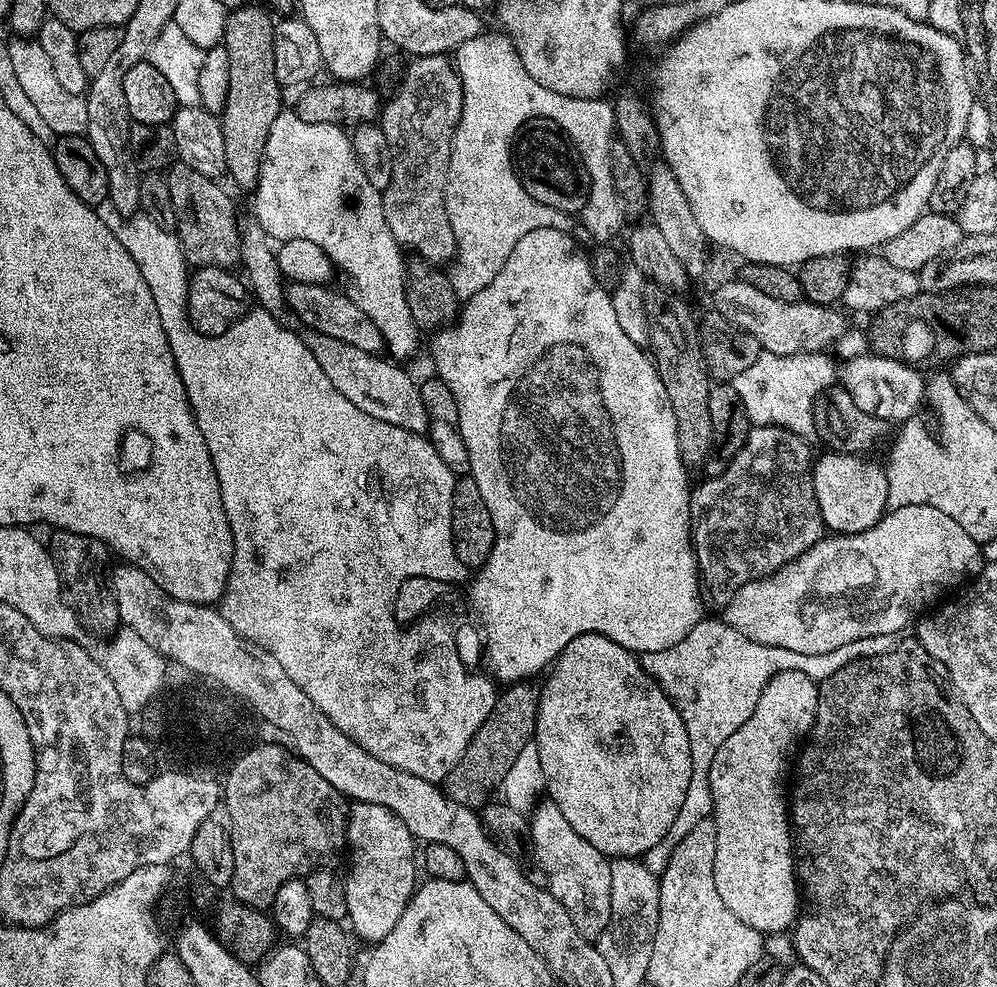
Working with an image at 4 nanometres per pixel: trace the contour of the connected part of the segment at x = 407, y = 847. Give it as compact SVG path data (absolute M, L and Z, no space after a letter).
M356 802L351 805L348 814L348 835L346 837L347 847L352 847L352 869L349 870L348 876L344 880L344 889L346 890L346 917L347 923L352 923L352 928L364 940L372 940L371 942L379 942L382 938L386 938L386 934L390 934L390 930L394 930L394 922L398 922L398 918L402 918L402 910L406 910L406 906L410 902L413 892L418 887L418 879L416 880L416 868L418 872L418 847L417 841L414 839L412 832L406 826L406 822L402 822L402 818L398 818L398 814L394 814L386 806L378 806L377 804L364 804Z

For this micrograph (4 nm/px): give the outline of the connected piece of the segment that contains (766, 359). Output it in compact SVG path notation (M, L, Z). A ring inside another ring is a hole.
M761 351L753 366L732 381L733 388L744 402L749 423L755 427L778 425L812 442L817 439L813 420L813 404L818 394L833 387L838 378L835 359L824 352L802 352L799 356L783 356Z

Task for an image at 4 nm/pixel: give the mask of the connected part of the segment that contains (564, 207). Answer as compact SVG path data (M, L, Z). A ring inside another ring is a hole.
M541 116L526 121L514 145L514 163L524 189L538 203L569 214L580 214L586 206L591 188L590 174L586 172L580 151L560 129L558 122Z

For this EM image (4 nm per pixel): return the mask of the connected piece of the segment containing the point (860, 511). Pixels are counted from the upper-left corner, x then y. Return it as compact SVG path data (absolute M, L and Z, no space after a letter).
M829 451L812 466L812 485L818 510L829 533L845 536L858 534L874 526L884 517L888 508L888 474L874 461L860 454Z

